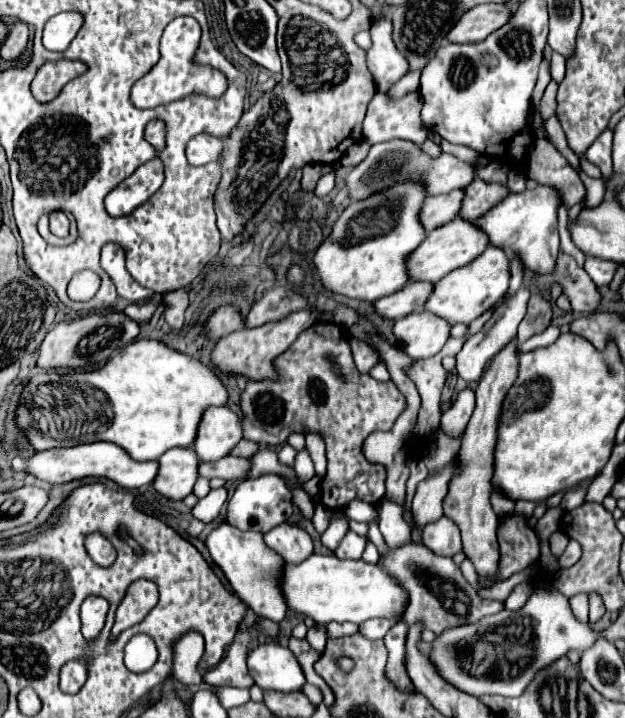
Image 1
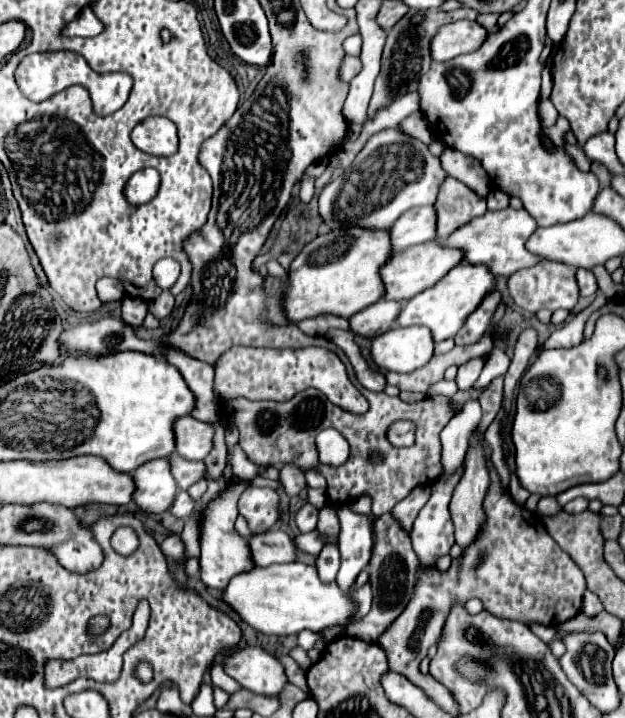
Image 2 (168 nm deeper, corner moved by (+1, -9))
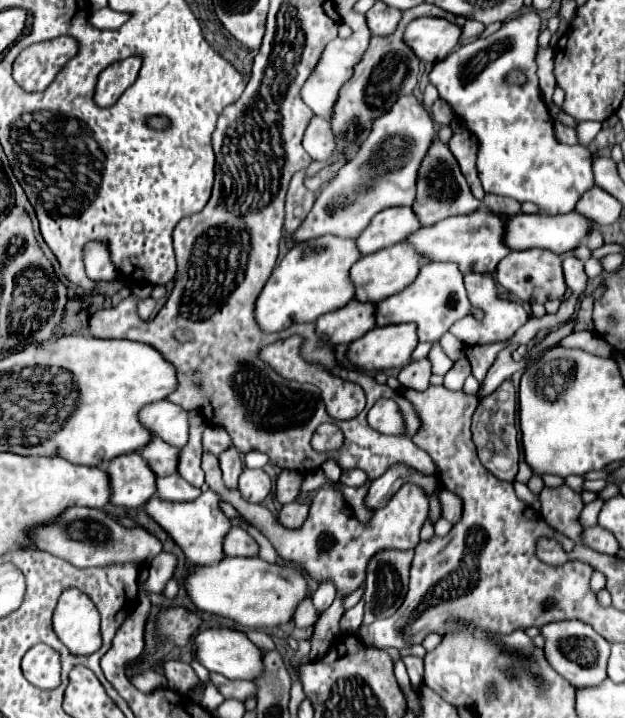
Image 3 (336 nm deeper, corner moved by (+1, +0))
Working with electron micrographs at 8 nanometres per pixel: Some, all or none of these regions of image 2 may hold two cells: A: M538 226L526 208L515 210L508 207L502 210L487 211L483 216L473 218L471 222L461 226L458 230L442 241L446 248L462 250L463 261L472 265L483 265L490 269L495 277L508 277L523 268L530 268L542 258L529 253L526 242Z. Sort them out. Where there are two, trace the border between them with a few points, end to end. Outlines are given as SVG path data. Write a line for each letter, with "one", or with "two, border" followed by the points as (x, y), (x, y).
A: one

